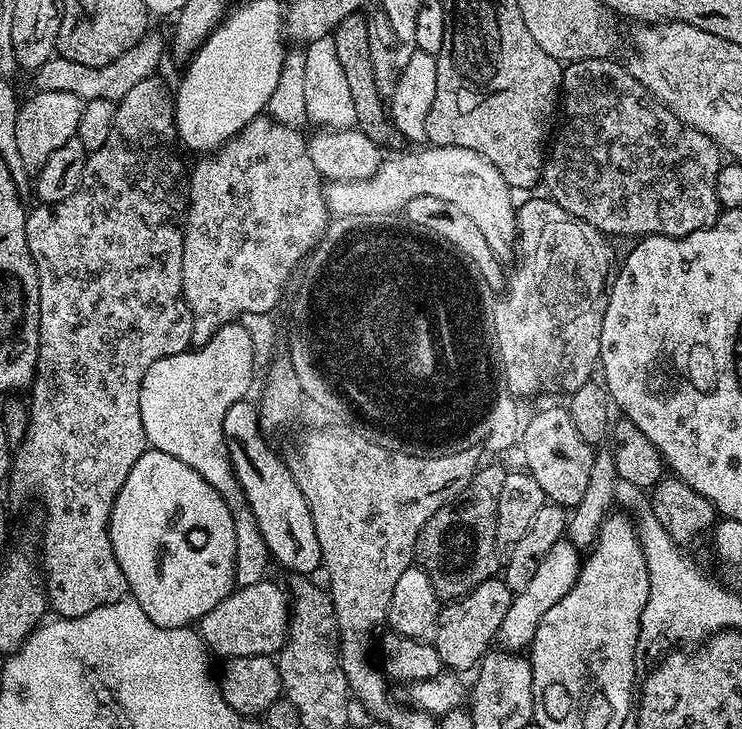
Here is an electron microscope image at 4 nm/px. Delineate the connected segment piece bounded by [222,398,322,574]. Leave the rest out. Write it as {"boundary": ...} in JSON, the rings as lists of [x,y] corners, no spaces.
{"boundary":[[[245,398],[234,402],[230,410],[226,410],[226,418],[222,422],[232,469],[258,522],[258,532],[266,542],[269,557],[275,563],[277,560],[282,567],[289,568],[289,573],[312,574],[315,568],[321,567],[322,561],[310,506],[292,475],[291,467],[287,463],[283,464],[271,446],[264,441],[267,439],[260,430],[260,409],[250,401],[251,399]]]}

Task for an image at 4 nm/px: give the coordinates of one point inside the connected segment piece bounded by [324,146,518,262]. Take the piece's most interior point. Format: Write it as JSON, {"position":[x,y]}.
{"position":[467,179]}

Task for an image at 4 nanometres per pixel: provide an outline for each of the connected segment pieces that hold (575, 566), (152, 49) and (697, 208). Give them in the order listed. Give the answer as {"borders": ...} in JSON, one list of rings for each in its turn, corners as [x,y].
{"borders":[[[[561,538],[550,548],[546,557],[542,558],[537,573],[530,578],[529,585],[526,586],[526,589],[513,595],[510,608],[506,610],[497,636],[497,641],[503,649],[520,652],[531,645],[542,615],[546,614],[554,603],[560,602],[573,588],[574,582],[580,576],[581,563],[582,556],[579,549],[566,538]]],[[[155,30],[144,33],[126,54],[121,54],[119,58],[114,58],[114,62],[106,62],[106,66],[82,66],[82,62],[70,62],[70,58],[59,54],[53,54],[42,66],[35,69],[35,87],[39,91],[62,90],[66,94],[74,94],[79,100],[93,100],[102,98],[118,102],[130,91],[130,86],[138,86],[142,78],[150,78],[157,75],[156,67],[160,64],[160,59],[166,56],[166,40],[159,36]]],[[[596,59],[596,60],[578,60],[569,63],[562,72],[562,112],[564,108],[564,125],[560,128],[560,133],[555,136],[550,144],[550,151],[547,153],[544,162],[544,174],[542,177],[543,187],[548,187],[547,195],[552,199],[554,203],[558,205],[562,210],[566,210],[568,215],[578,218],[582,222],[586,222],[590,226],[597,228],[599,232],[604,233],[609,238],[615,238],[615,236],[632,236],[631,238],[643,238],[645,236],[651,236],[653,234],[658,236],[685,236],[686,234],[694,234],[694,230],[702,230],[708,228],[715,220],[717,220],[721,214],[720,203],[718,202],[718,194],[716,193],[716,183],[718,182],[718,170],[722,163],[722,153],[713,140],[711,140],[706,134],[702,134],[698,130],[694,130],[689,124],[683,124],[676,115],[665,105],[660,103],[651,92],[646,90],[646,86],[642,86],[642,82],[638,82],[638,78],[632,76],[631,71],[623,64],[615,64],[615,59]]]]}

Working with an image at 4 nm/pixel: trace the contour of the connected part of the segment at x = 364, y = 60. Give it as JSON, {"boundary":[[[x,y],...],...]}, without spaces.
{"boundary":[[[363,15],[348,16],[331,34],[334,42],[334,52],[338,54],[342,72],[346,77],[346,84],[350,89],[350,98],[353,99],[355,110],[355,125],[360,132],[366,134],[371,141],[381,147],[387,148],[395,144],[398,133],[395,125],[387,116],[388,106],[384,95],[379,90],[374,76],[374,66],[370,62],[370,34],[368,22]]]}

